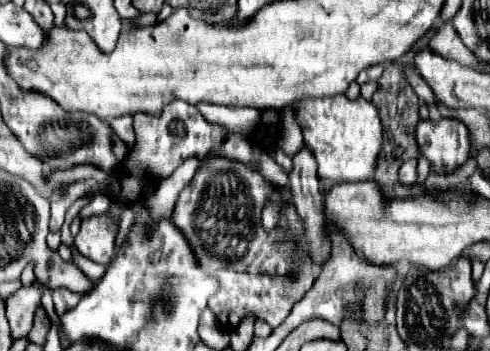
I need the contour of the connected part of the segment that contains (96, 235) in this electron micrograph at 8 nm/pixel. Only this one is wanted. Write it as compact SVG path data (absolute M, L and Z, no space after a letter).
M112 203L110 213L116 215L116 223L112 223L108 215L92 217L92 219L82 221L80 233L76 235L78 253L90 261L102 263L102 265L108 265L114 257L114 241L116 241L116 233L118 233L122 205Z

